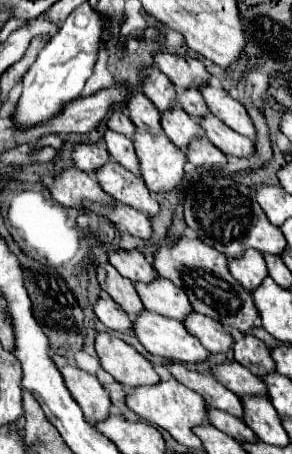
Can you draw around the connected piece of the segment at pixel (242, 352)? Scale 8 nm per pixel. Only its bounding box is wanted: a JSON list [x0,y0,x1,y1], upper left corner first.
[234,334,274,378]

